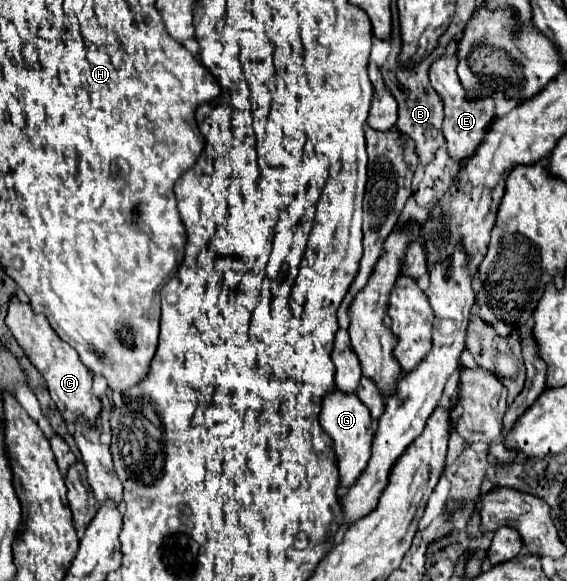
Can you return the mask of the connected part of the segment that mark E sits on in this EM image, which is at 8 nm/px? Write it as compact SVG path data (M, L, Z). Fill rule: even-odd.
M443 55L437 63L433 63L433 67L429 71L429 77L431 77L433 89L437 91L437 95L443 101L443 107L445 107L443 135L445 135L445 141L447 141L449 157L455 159L455 161L465 161L467 157L471 157L475 153L475 149L483 141L491 121L495 119L495 103L489 97L479 99L479 101L467 101L465 99L465 89L463 89L459 77L457 77L455 67L457 67L455 55L451 55L451 57Z

